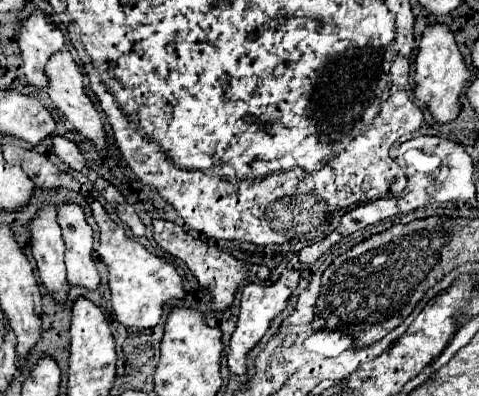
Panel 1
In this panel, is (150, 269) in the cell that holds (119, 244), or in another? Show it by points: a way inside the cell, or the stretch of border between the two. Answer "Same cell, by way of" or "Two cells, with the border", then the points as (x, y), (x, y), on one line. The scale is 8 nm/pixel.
Same cell, by way of (132, 259)

